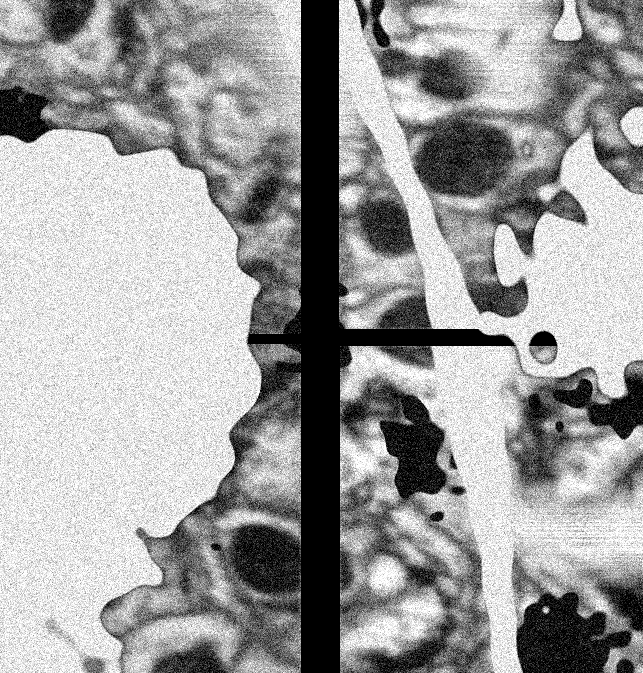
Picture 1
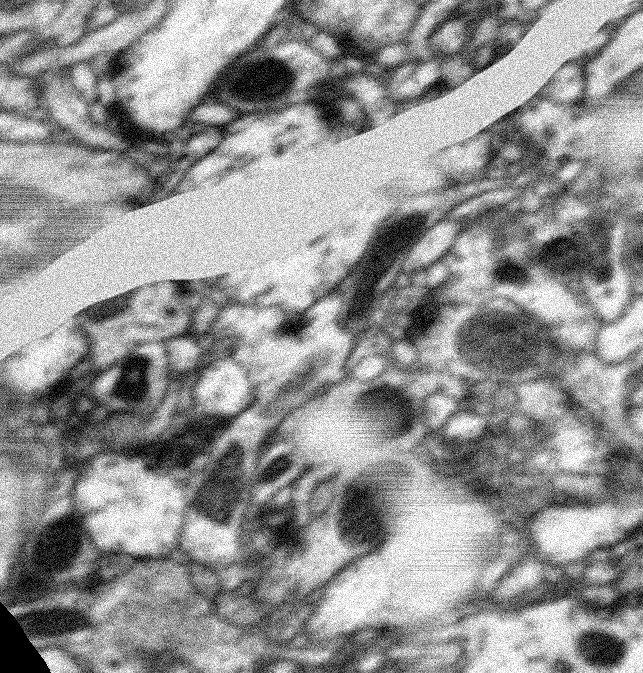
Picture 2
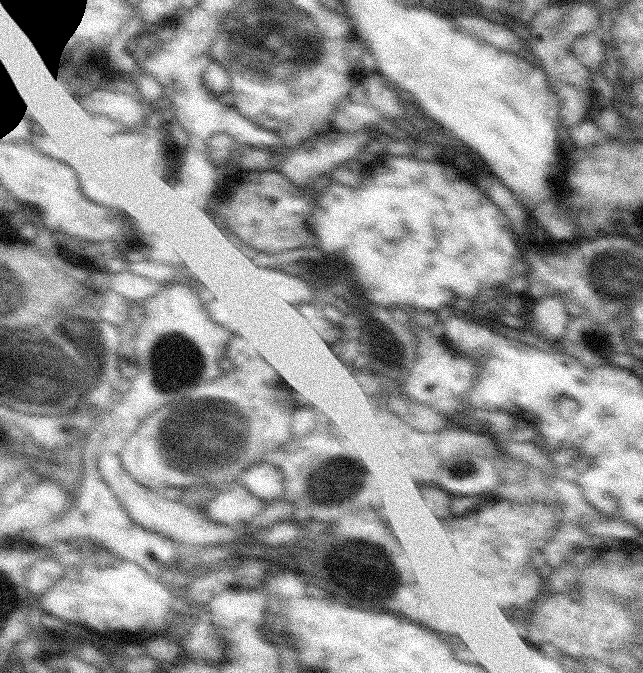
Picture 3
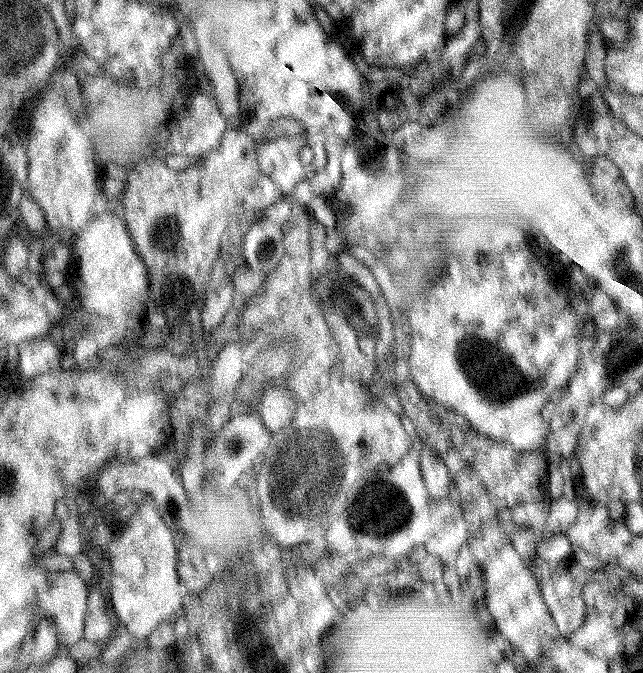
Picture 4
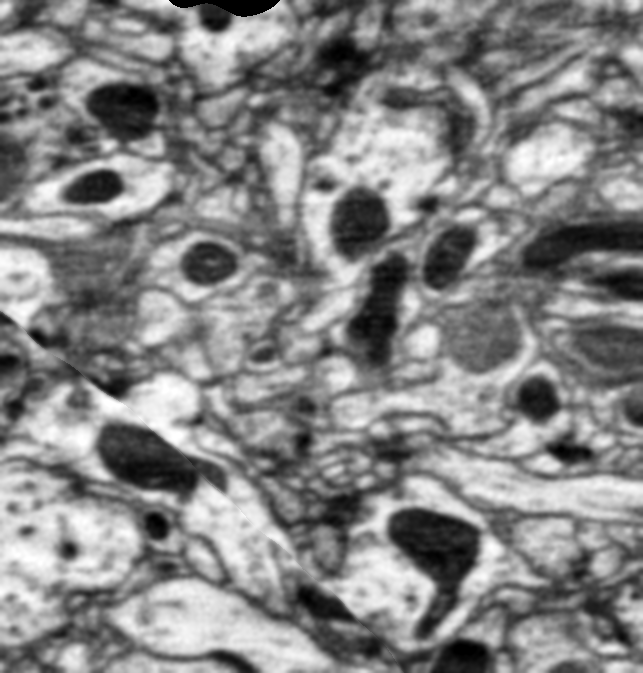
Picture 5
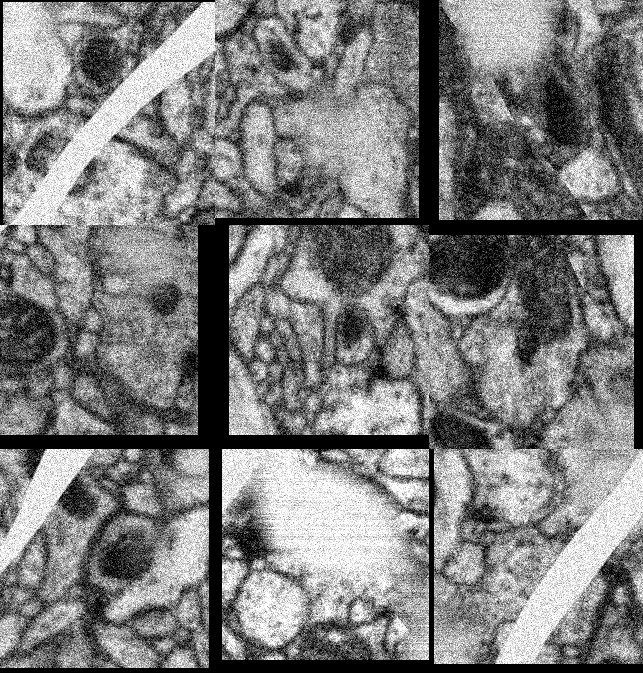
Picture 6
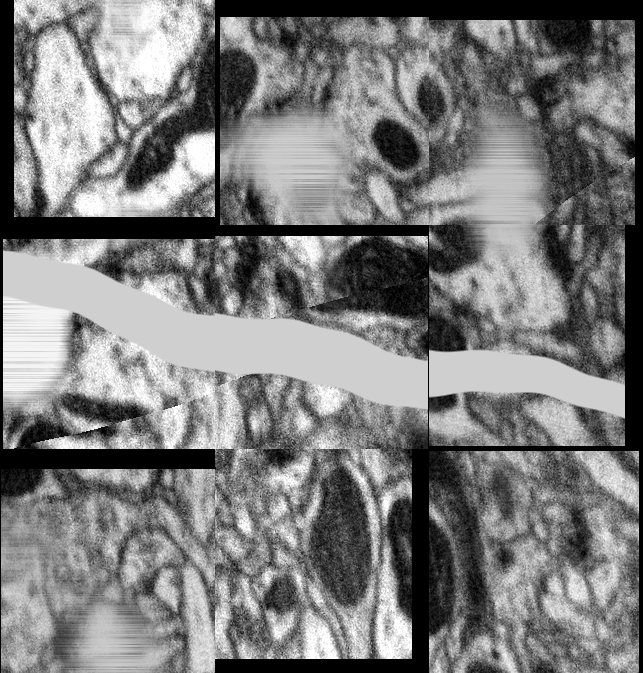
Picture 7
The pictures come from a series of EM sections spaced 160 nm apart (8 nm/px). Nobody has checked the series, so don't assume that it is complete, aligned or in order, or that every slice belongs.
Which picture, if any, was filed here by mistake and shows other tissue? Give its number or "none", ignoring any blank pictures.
6

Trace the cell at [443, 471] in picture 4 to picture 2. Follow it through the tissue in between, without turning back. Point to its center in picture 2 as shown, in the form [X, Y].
[429, 249]

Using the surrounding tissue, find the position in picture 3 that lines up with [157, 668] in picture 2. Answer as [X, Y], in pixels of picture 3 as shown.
[636, 646]

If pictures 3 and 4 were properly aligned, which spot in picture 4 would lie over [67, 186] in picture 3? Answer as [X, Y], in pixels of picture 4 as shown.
[547, 629]

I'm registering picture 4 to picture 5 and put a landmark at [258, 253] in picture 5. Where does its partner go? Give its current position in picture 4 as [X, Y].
[165, 275]

